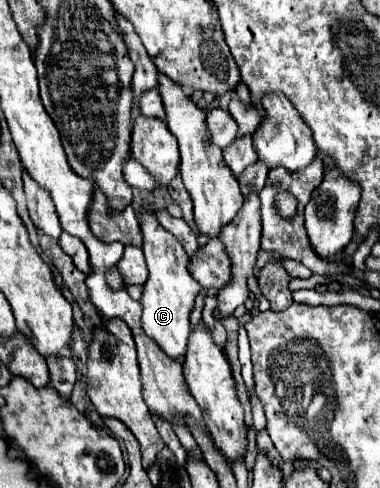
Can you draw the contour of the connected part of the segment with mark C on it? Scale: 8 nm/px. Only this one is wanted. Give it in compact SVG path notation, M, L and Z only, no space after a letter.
M153 212L141 214L141 232L143 232L143 252L147 258L149 278L143 286L143 318L141 326L149 338L153 338L159 348L173 360L185 356L187 348L187 336L191 332L189 314L195 306L195 298L201 290L201 286L193 280L193 276L187 270L187 252L183 246L173 238L171 232L167 232L163 226L159 226Z

